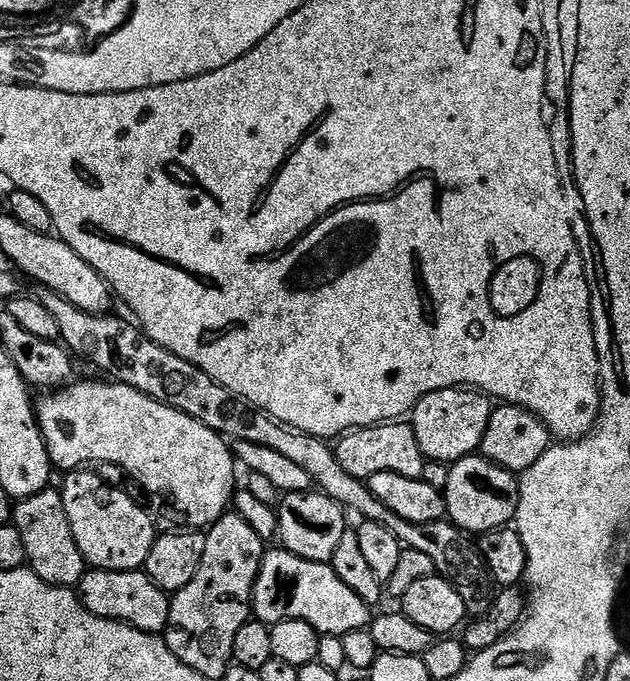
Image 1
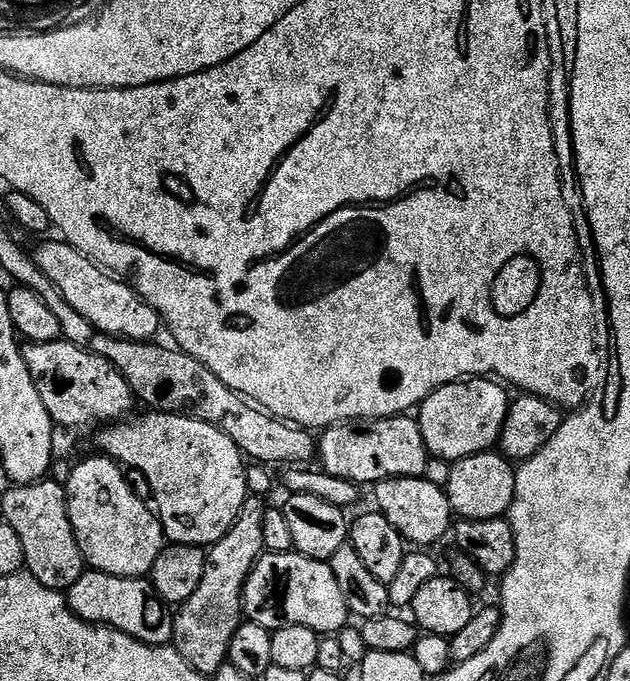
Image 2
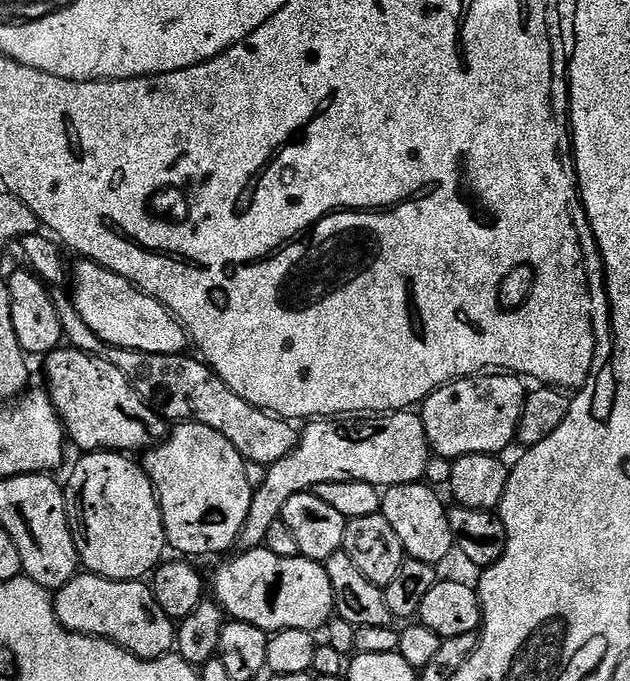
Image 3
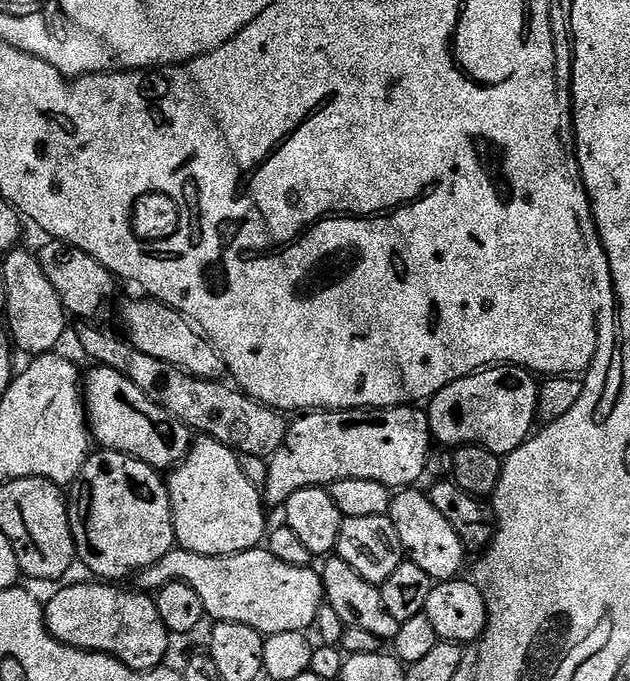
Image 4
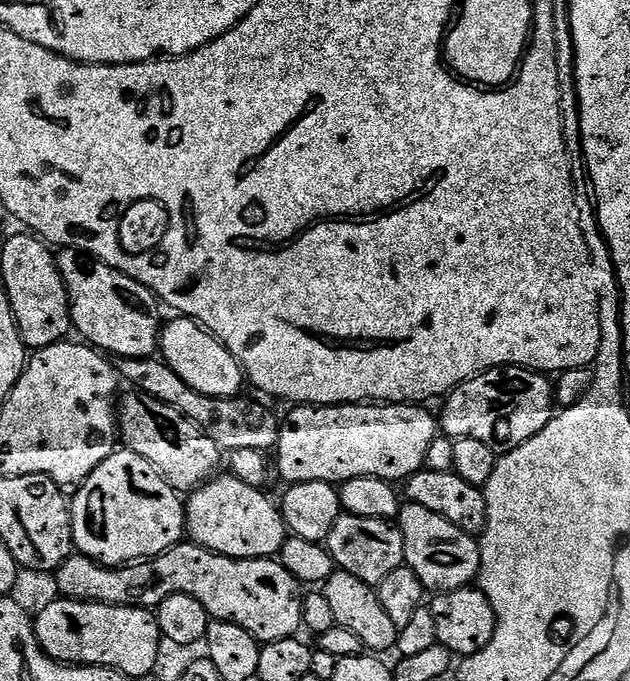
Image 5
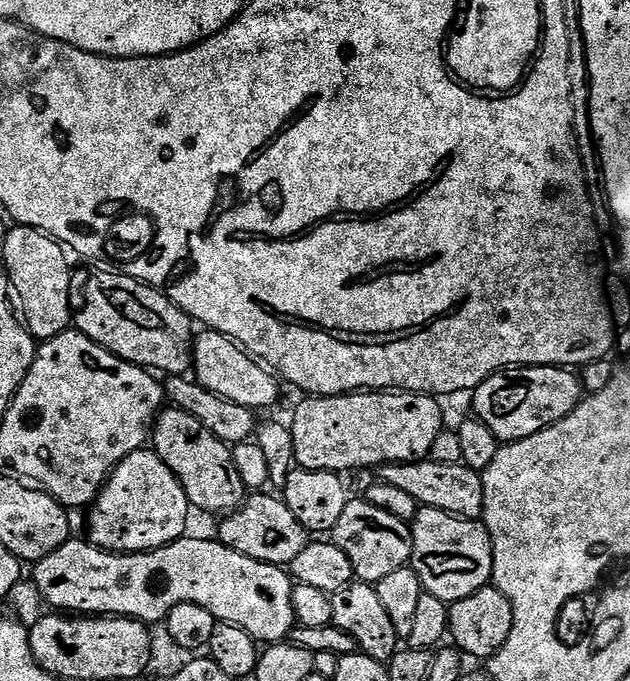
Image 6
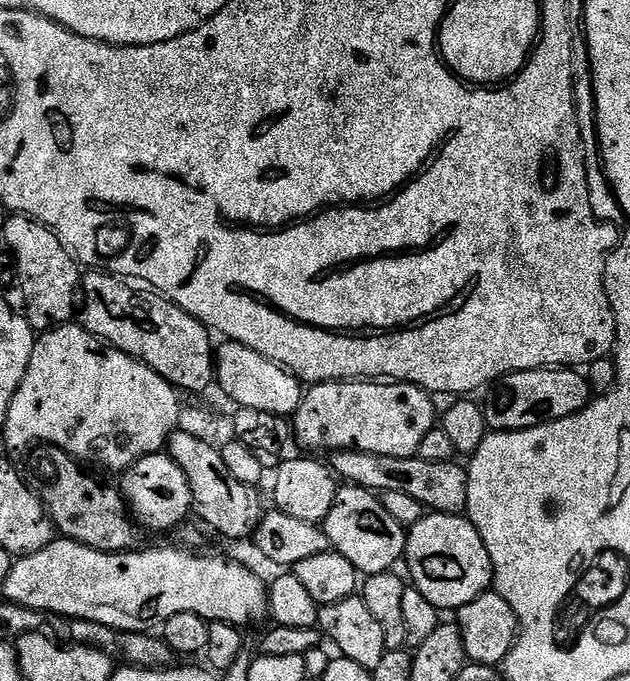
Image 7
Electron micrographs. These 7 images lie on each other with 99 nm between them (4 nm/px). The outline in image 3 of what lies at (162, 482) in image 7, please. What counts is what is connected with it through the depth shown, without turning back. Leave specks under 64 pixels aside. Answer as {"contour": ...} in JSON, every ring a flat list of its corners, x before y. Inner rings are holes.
{"contour":[[89,452,79,457,81,460,72,468,72,473,68,476,68,484,64,488,64,501,66,502,66,510,68,511,68,525,72,531,74,538,74,546,80,555,81,565,87,571,92,572,96,576,104,576,108,580,139,580,143,581,165,559,166,541,164,539,164,519,160,513,160,501,156,498,156,487,150,482,150,478,144,473,143,467,139,463,136,464,131,455,123,452]]}

